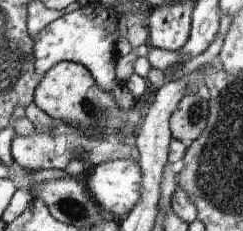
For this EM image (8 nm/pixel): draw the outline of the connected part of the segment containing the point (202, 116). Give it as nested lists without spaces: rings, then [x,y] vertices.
[[[196,92],[185,95],[170,119],[172,137],[186,146],[197,139],[207,127],[209,115],[208,100]]]

